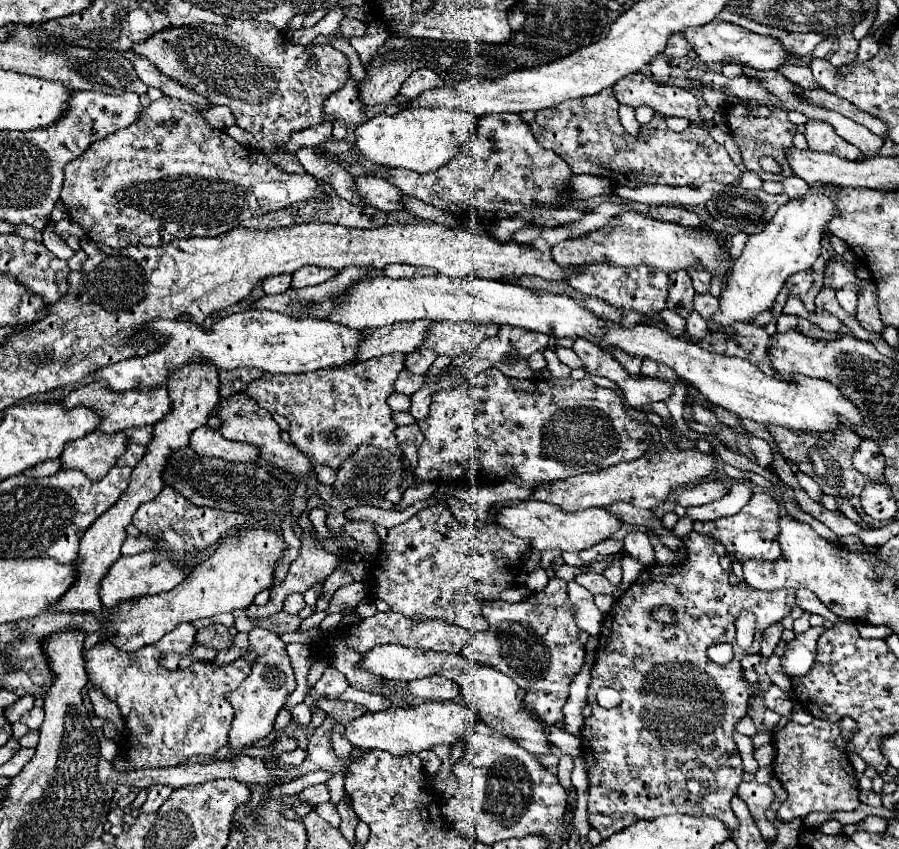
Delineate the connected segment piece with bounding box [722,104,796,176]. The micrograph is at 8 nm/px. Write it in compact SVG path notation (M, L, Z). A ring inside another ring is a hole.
M728 104L728 106L724 106L722 112L726 114L726 124L728 124L728 128L730 128L732 138L736 140L736 144L738 144L738 148L740 148L744 166L746 166L748 170L754 170L754 172L758 172L760 176L764 176L766 172L758 166L758 158L760 158L760 156L772 156L772 158L778 160L778 164L780 164L782 168L786 168L788 176L792 176L792 172L790 172L792 168L788 168L788 162L784 160L784 152L788 152L788 148L794 146L794 144L792 144L792 138L794 138L794 134L796 134L796 126L788 120L788 114L786 114L782 108L772 110L772 114L770 114L768 118L752 116L752 114L746 110L746 106L742 106L742 104L732 104L732 106Z

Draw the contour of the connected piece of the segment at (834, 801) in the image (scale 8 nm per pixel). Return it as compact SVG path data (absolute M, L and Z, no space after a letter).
M818 718L812 720L808 726L788 722L784 728L774 732L772 746L776 748L776 760L772 764L772 774L774 774L774 778L778 778L782 782L782 786L788 792L788 800L778 808L780 818L792 820L792 818L804 818L816 810L818 812L836 812L836 810L856 810L858 808L860 788L858 788L856 772L846 754L846 744L852 740L852 736L856 732L858 732L858 728L854 728L854 732L850 736L842 736L842 728L838 722L826 722L826 720L818 720Z

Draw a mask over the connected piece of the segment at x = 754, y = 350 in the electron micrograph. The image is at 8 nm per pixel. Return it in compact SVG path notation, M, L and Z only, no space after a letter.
M736 324L732 340L724 340L724 336L708 334L704 342L700 342L708 352L718 352L726 356L740 356L756 364L760 370L764 370L768 376L780 378L780 374L774 372L770 366L770 358L766 352L768 346L768 334L762 326L748 326L748 324Z

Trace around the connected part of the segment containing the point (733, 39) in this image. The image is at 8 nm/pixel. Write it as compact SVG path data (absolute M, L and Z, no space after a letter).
M712 20L710 24L704 24L704 26L698 26L698 28L688 28L684 32L684 36L690 42L690 46L694 48L694 52L706 64L712 64L712 62L740 62L740 64L748 64L748 66L760 68L760 70L778 70L782 64L810 66L812 60L814 60L812 54L804 54L804 56L794 54L778 38L760 36L760 34L754 34L754 32L742 28L742 26L724 22L724 20Z

